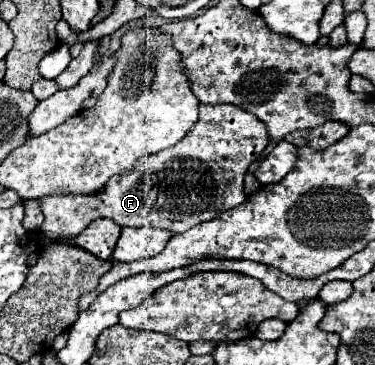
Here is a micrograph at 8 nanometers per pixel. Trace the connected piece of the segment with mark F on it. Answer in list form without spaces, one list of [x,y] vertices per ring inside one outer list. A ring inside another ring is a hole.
[[[200,105],[200,119],[182,141],[156,155],[146,155],[134,169],[114,175],[96,195],[39,198],[44,215],[41,232],[52,241],[72,239],[92,221],[108,217],[120,227],[150,225],[184,233],[246,201],[244,175],[268,143],[266,126],[256,115],[234,105]]]

